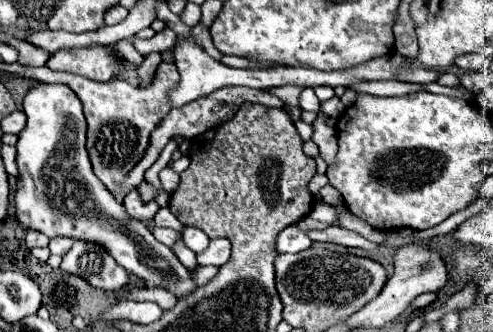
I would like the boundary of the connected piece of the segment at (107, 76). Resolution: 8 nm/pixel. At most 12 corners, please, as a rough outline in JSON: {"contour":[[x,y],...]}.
{"contour":[[113,47],[61,49],[47,65],[95,81],[121,69]]}

